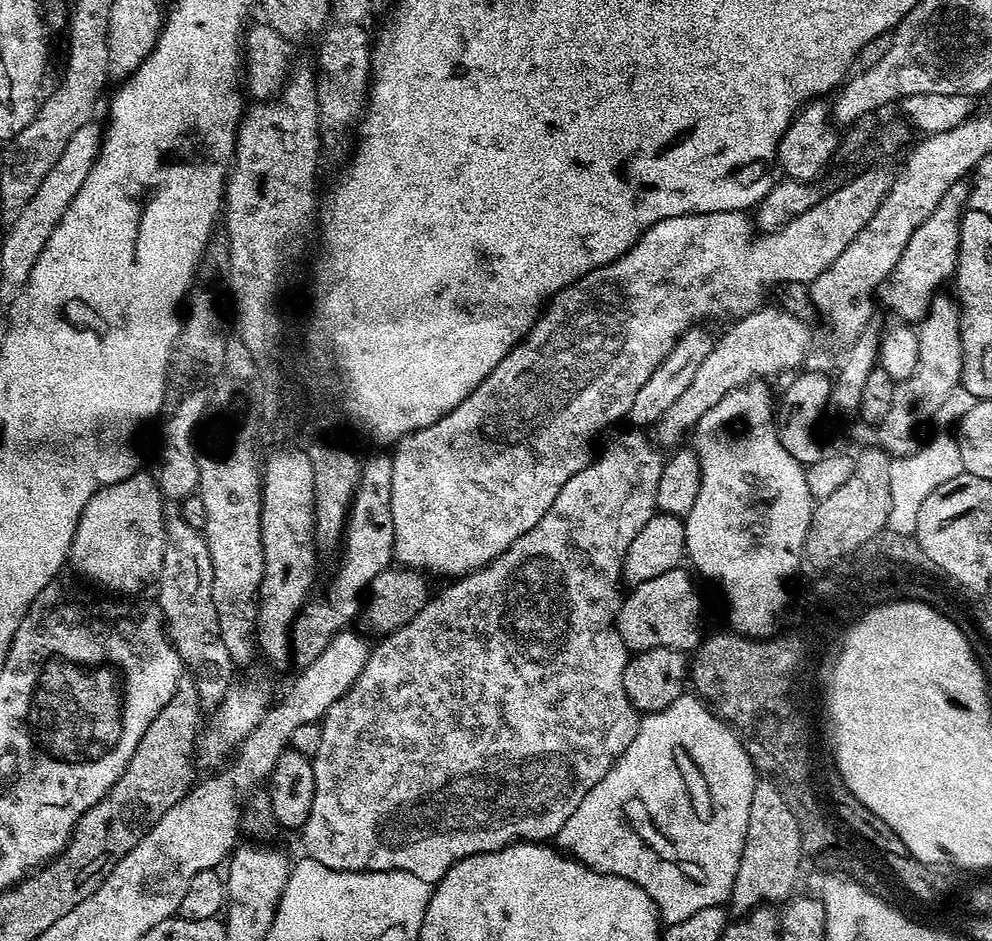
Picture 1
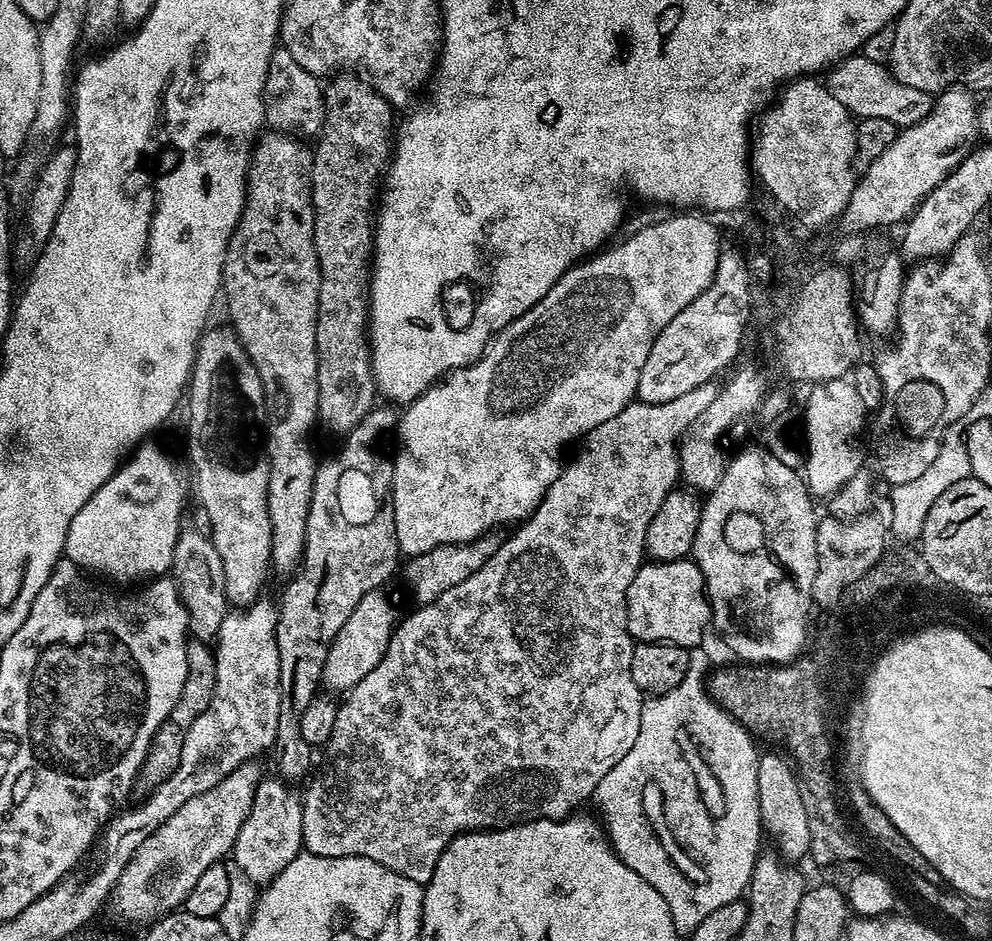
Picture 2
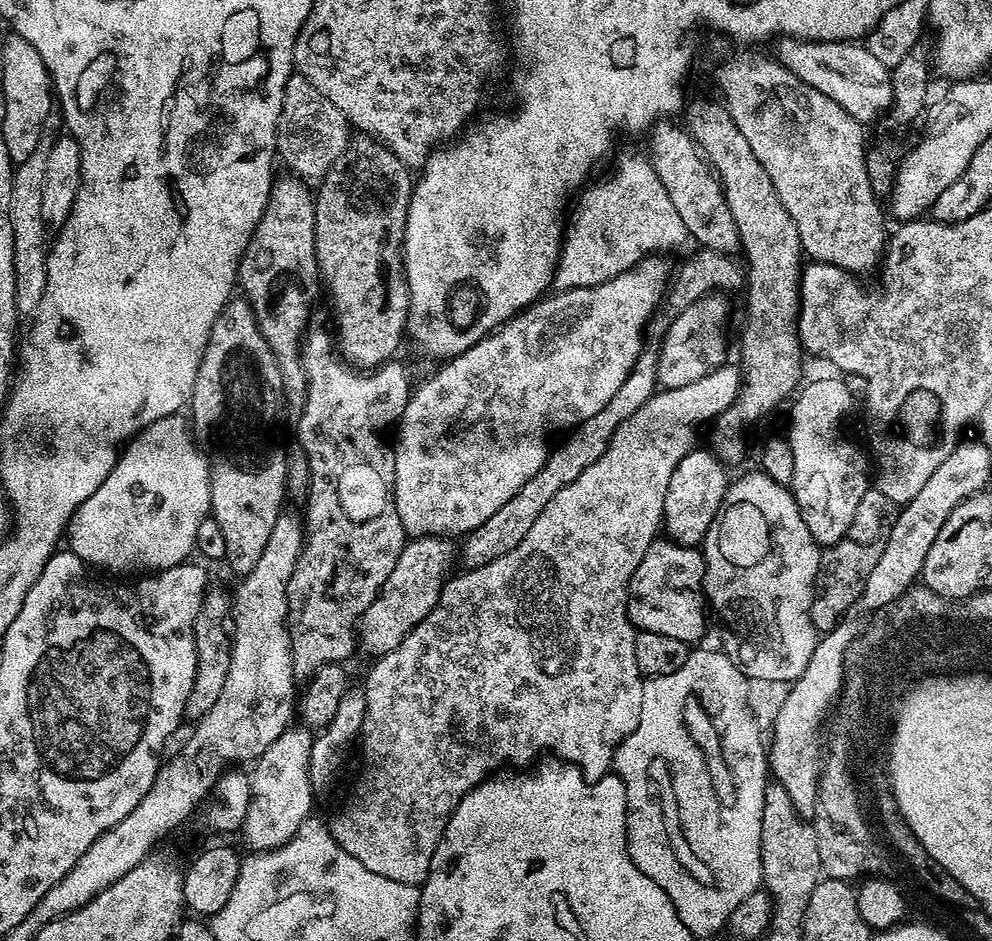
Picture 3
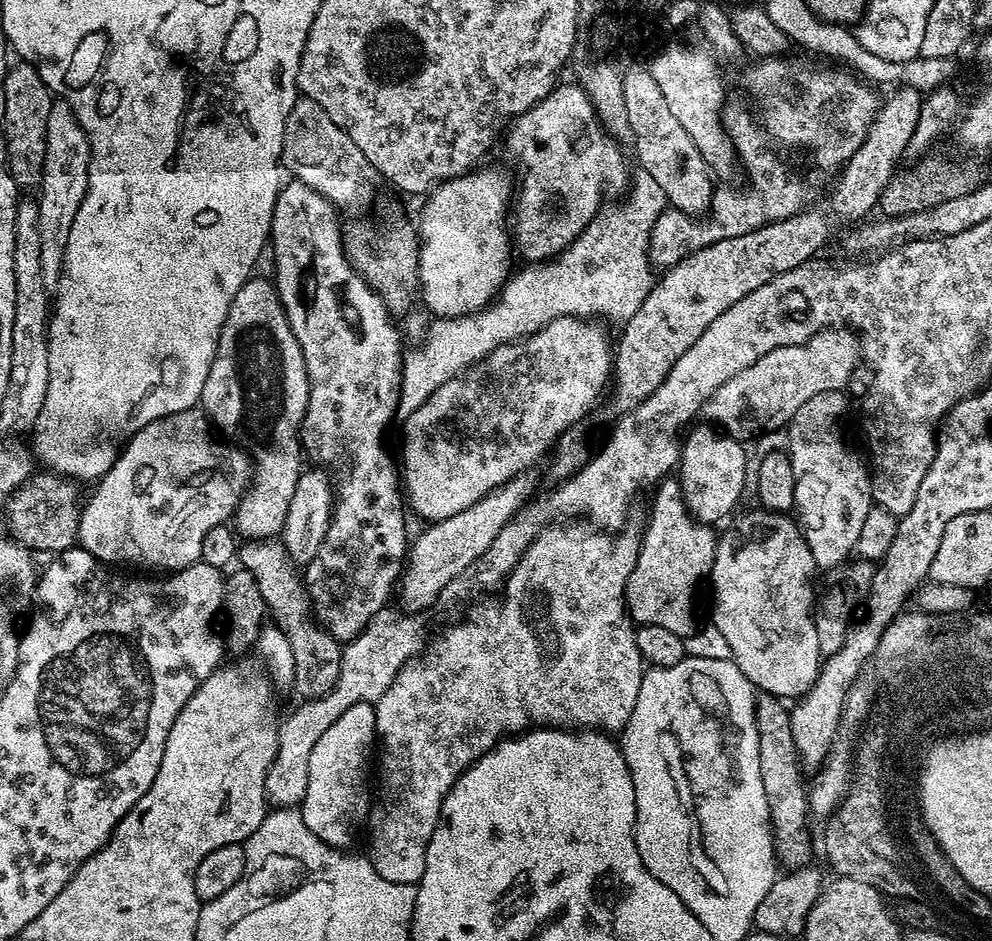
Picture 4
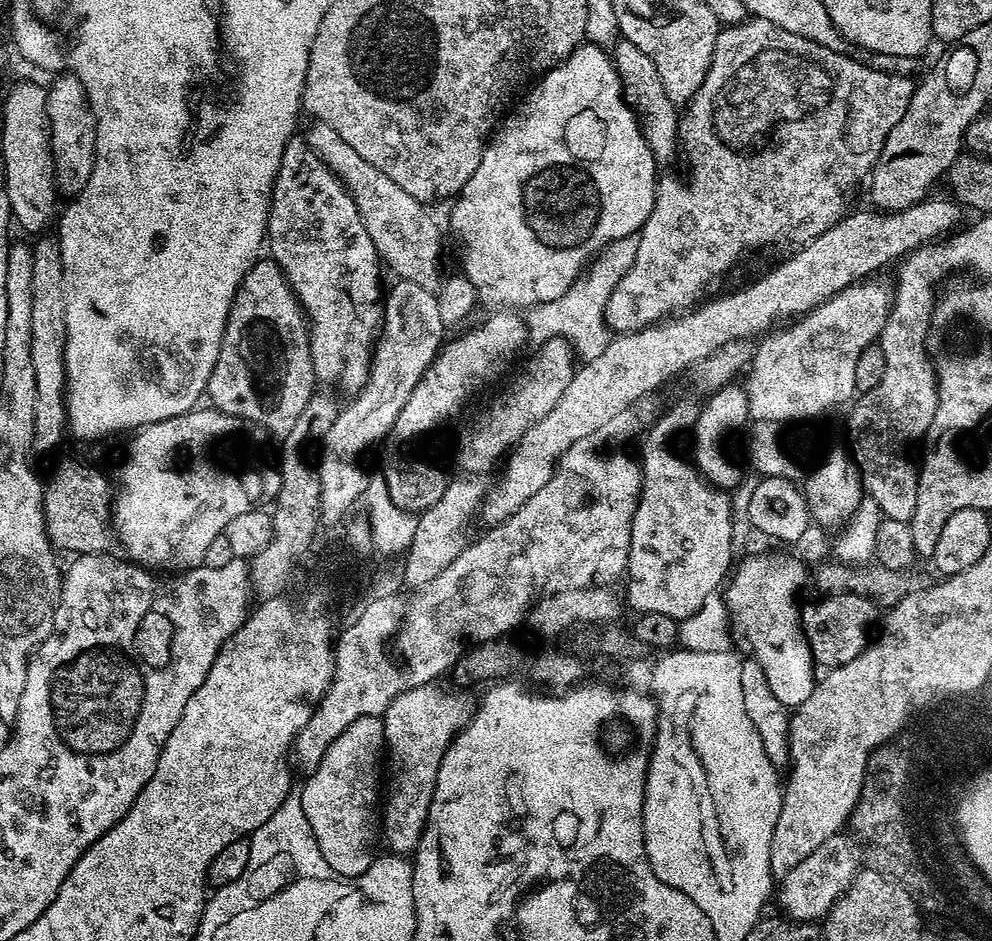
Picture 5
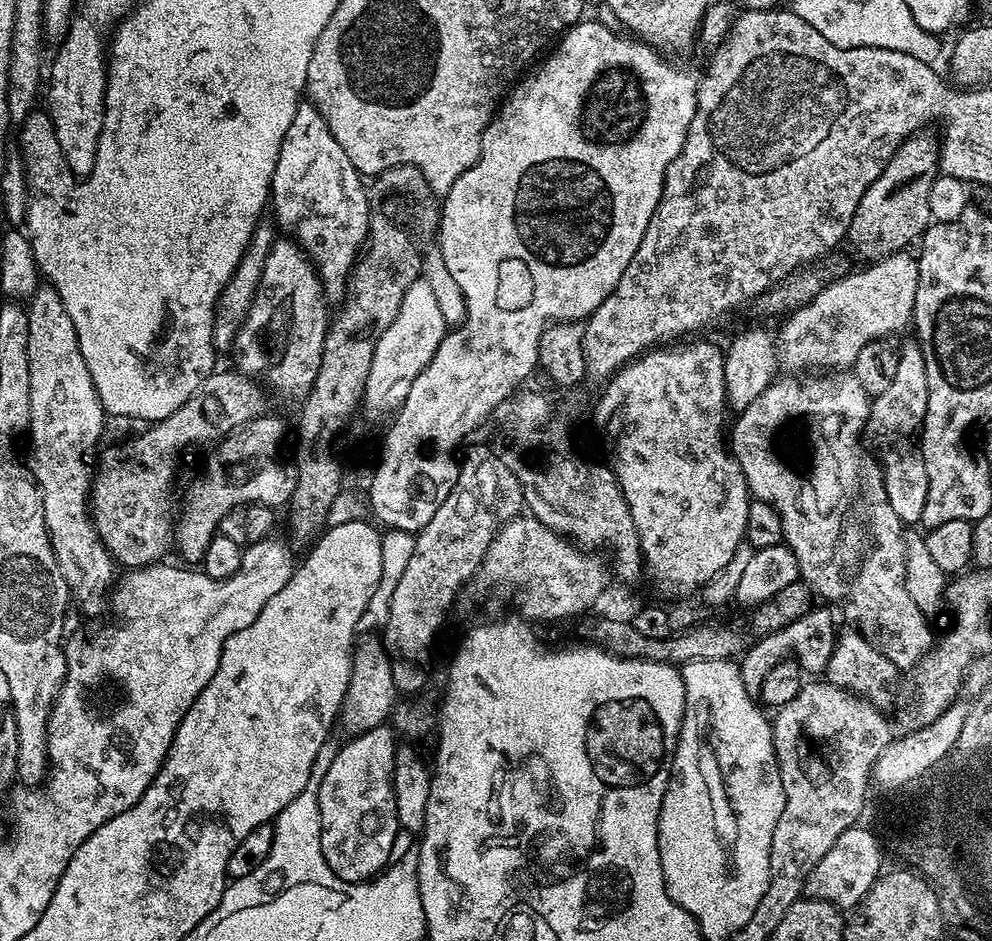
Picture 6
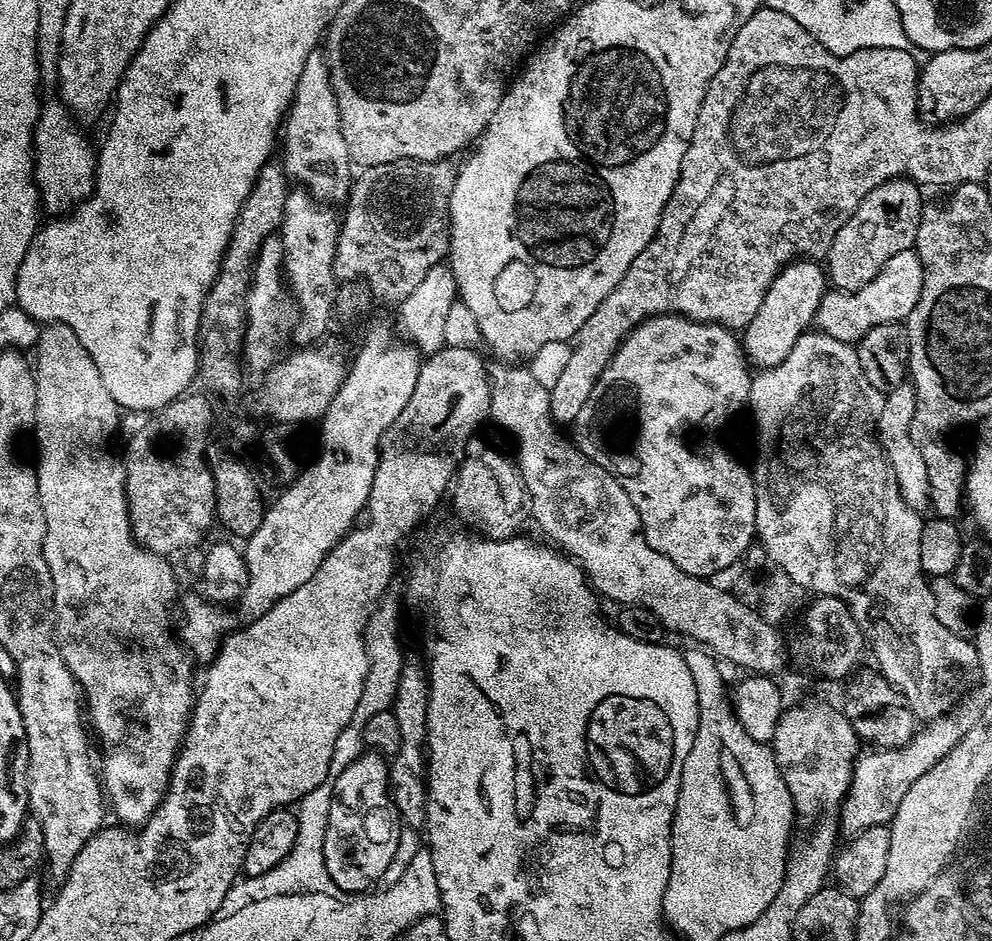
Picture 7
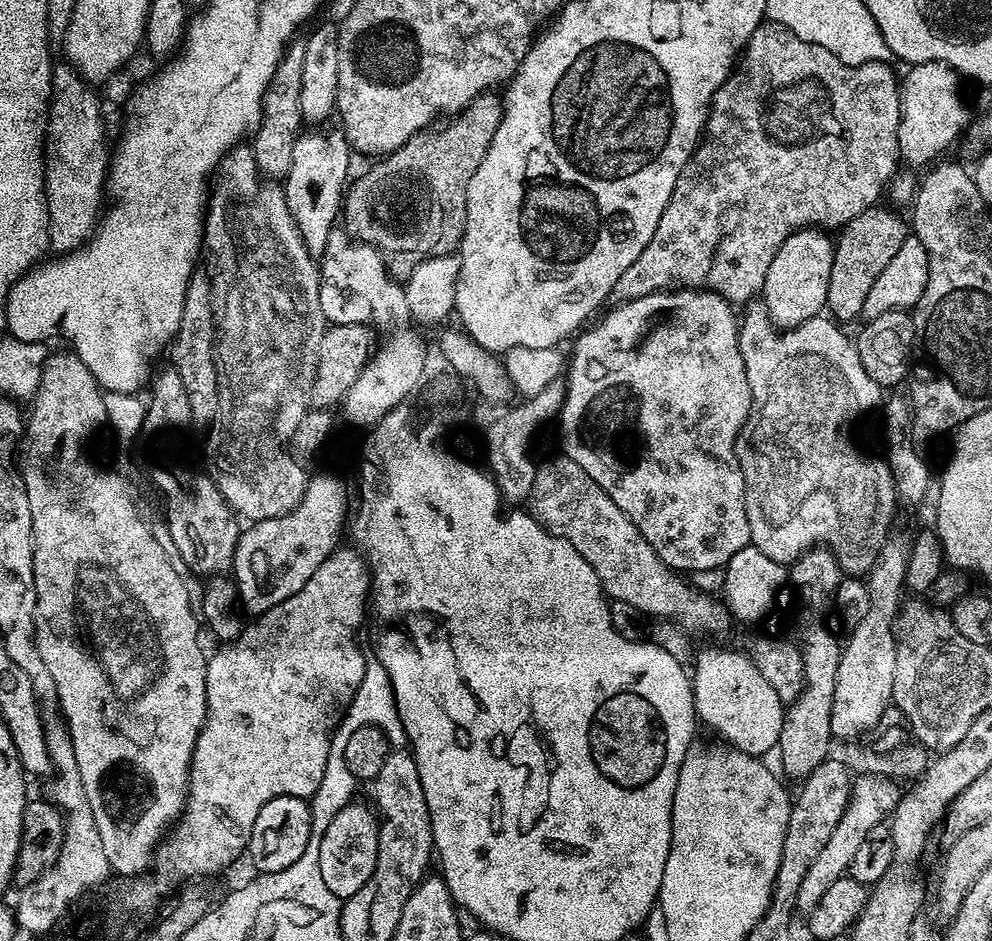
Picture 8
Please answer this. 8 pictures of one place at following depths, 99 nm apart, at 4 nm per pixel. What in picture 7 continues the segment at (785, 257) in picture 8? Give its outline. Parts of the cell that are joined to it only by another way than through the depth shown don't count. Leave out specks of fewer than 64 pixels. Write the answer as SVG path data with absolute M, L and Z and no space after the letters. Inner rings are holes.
M797 258L785 264L774 282L770 282L766 298L762 298L762 306L758 306L758 314L754 314L742 330L742 347L749 365L760 370L778 366L786 354L794 350L794 342L813 327L816 311L820 309L826 291L825 269L816 264L819 263L812 258Z

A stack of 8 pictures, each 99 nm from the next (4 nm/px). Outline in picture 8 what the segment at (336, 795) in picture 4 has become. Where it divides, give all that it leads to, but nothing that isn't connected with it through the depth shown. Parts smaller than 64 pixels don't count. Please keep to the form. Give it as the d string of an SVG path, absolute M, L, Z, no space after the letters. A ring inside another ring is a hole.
M345 803L332 814L330 826L326 826L326 834L322 834L318 866L322 866L322 882L326 882L330 894L341 898L358 894L358 890L366 886L370 874L374 874L380 825L377 813L369 805L368 808L364 804Z

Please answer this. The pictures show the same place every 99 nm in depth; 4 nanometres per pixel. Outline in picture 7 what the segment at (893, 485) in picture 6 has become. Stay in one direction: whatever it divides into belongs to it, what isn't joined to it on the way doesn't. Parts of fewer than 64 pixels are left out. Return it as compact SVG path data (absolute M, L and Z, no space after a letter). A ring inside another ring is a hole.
M902 383L887 393L882 414L876 423L876 438L880 441L880 449L884 452L888 465L892 468L892 476L898 484L898 490L906 506L910 506L915 512L923 513L929 507L930 482L926 478L926 462L922 462L922 454L912 431L915 409L916 392L912 389L911 383Z

